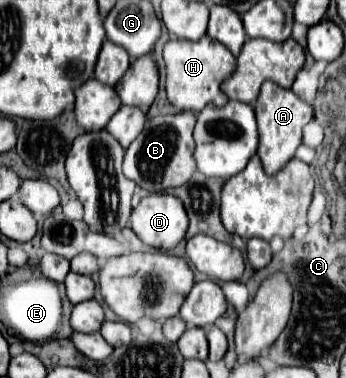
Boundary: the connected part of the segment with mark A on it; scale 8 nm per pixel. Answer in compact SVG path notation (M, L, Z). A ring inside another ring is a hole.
M265 81L255 101L255 115L259 125L259 151L263 169L267 175L275 175L289 159L293 159L301 145L301 131L313 119L313 109L301 101L291 89L283 89L273 81Z

